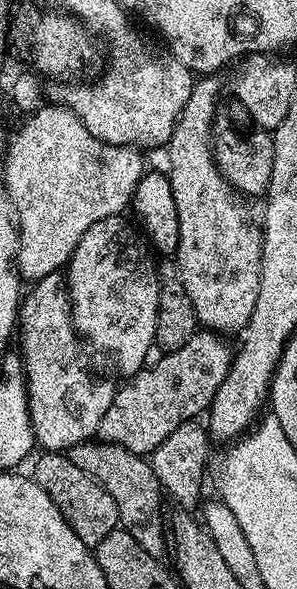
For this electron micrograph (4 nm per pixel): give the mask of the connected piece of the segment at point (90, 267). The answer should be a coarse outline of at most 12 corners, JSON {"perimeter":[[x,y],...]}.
{"perimeter":[[122,216],[68,265],[70,313],[126,378],[156,342],[158,264]]}

